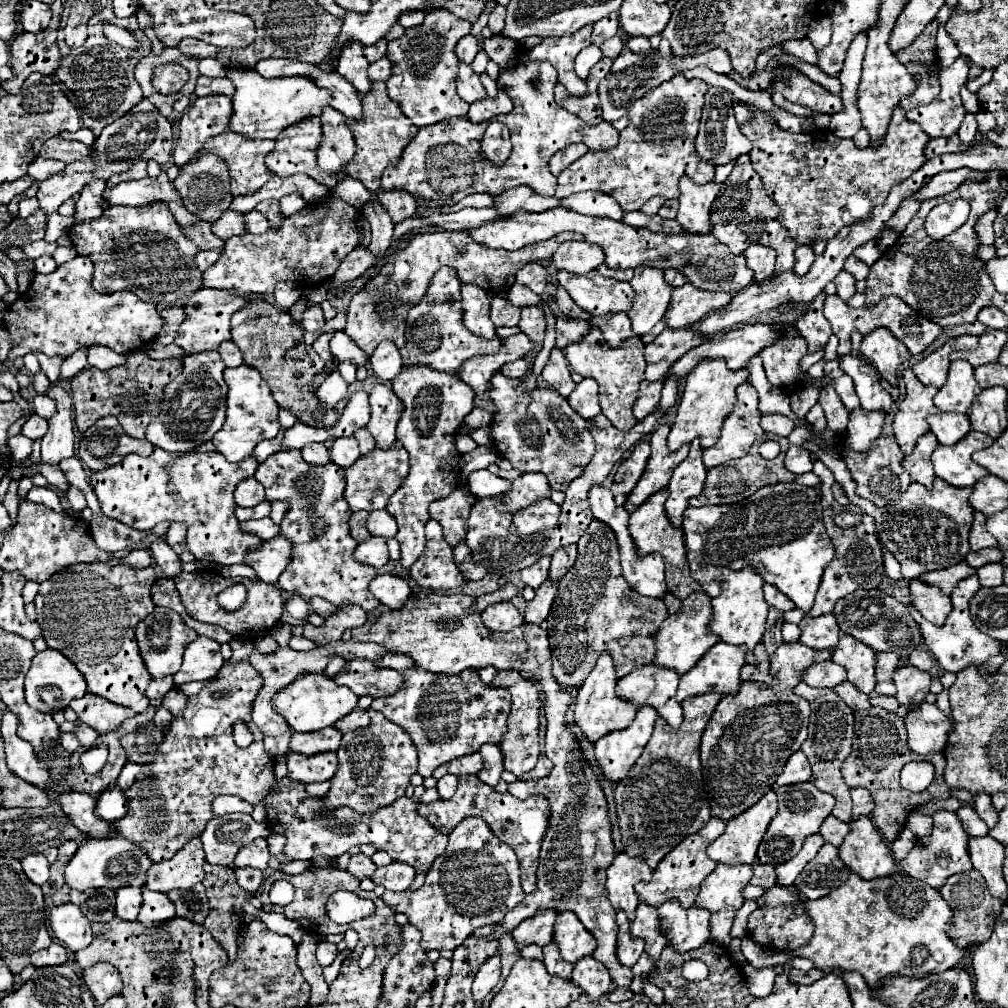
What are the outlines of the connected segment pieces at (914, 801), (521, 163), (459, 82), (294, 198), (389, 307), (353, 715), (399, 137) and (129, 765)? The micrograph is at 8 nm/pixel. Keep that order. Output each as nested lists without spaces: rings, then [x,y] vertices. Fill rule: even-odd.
[[[874,706],[870,710],[856,712],[854,716],[856,716],[854,744],[852,744],[852,754],[842,764],[842,778],[846,780],[850,788],[860,786],[872,794],[874,810],[870,818],[876,824],[876,828],[882,832],[882,836],[888,842],[892,842],[898,836],[898,832],[906,826],[906,818],[914,808],[934,802],[934,800],[946,800],[952,796],[952,792],[950,788],[946,788],[944,782],[932,782],[932,788],[920,794],[906,792],[904,788],[900,788],[898,784],[900,770],[904,764],[908,764],[916,756],[908,748],[904,720],[894,712],[888,712],[884,708],[874,708]]]
[[[518,48],[516,58],[506,68],[502,68],[500,84],[504,84],[502,88],[506,88],[510,98],[514,100],[514,110],[506,114],[506,126],[510,128],[510,134],[512,134],[514,156],[510,156],[510,164],[506,164],[506,168],[494,162],[482,164],[486,172],[478,172],[482,180],[478,180],[474,188],[470,188],[470,194],[502,192],[502,188],[510,190],[510,184],[518,184],[518,186],[526,184],[538,194],[550,196],[550,192],[556,192],[556,176],[548,170],[548,160],[560,148],[582,142],[594,152],[612,152],[618,146],[618,130],[610,122],[602,120],[600,124],[590,126],[578,116],[570,114],[568,110],[562,110],[554,102],[552,88],[556,84],[556,70],[548,62],[530,62],[526,58],[524,48]],[[504,76],[506,76],[506,84],[504,84]]]
[[[464,62],[458,64],[458,76],[456,76],[456,90],[458,90],[458,96],[462,100],[466,100],[468,104],[476,102],[476,100],[482,100],[486,96],[486,90],[484,86],[480,84],[480,78],[478,74]]]
[[[290,194],[290,196],[280,198],[280,212],[282,212],[284,218],[292,216],[294,212],[298,212],[298,208],[302,208],[302,206],[306,206],[306,202],[304,202],[304,198],[298,196],[298,194]]]
[[[466,230],[416,234],[404,250],[396,252],[380,268],[380,272],[352,296],[348,306],[348,322],[342,332],[346,332],[368,356],[376,350],[376,346],[382,340],[392,340],[398,348],[404,348],[406,314],[412,306],[416,306],[426,296],[426,288],[430,286],[430,280],[438,268],[451,266],[454,270],[458,270],[458,278],[464,284],[476,284],[490,294],[496,294],[500,290],[508,290],[514,284],[516,272],[524,264],[550,260],[556,248],[566,240],[584,240],[584,238],[576,232],[562,232],[550,240],[530,244],[526,248],[510,252],[510,250],[492,250],[492,248],[486,248],[484,244],[474,242]]]
[[[356,708],[354,712],[350,712],[346,718],[338,720],[338,724],[334,724],[336,728],[340,728],[342,732],[348,732],[348,730],[356,730],[360,726],[366,726],[370,722],[370,714],[368,710],[362,710],[362,708]]]
[[[372,82],[372,90],[366,96],[362,96],[362,106],[364,106],[364,116],[360,120],[346,120],[356,140],[356,154],[354,160],[348,164],[346,172],[352,178],[360,180],[370,192],[378,192],[382,172],[388,166],[398,164],[398,158],[402,156],[408,142],[416,136],[418,128],[414,128],[414,124],[410,124],[406,116],[402,116],[398,104],[390,100],[384,82]]]
[[[127,762],[123,767],[117,780],[117,785],[121,790],[128,790],[134,783],[137,774],[141,771],[142,766],[133,762]]]

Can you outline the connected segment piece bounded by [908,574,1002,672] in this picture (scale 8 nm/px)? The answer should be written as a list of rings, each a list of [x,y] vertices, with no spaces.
[[[970,576],[970,578],[964,578],[962,582],[958,582],[958,586],[954,588],[954,592],[950,594],[952,598],[952,612],[946,620],[944,626],[936,626],[936,624],[930,624],[928,620],[924,620],[922,616],[918,616],[914,612],[912,606],[908,606],[912,618],[918,622],[920,630],[922,630],[922,638],[924,638],[924,644],[928,648],[928,652],[936,658],[936,662],[946,670],[946,672],[958,672],[962,668],[966,668],[970,662],[974,664],[984,664],[990,656],[996,656],[1000,654],[1000,648],[1002,644],[982,632],[978,632],[978,628],[974,628],[974,622],[970,620],[970,598],[980,590],[980,584],[978,584],[978,576]]]

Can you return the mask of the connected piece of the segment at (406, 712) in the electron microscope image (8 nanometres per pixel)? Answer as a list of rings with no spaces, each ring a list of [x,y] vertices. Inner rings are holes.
[[[426,670],[402,672],[404,686],[388,698],[372,702],[388,720],[410,732],[418,750],[418,774],[428,778],[434,768],[464,754],[478,752],[482,744],[500,744],[506,734],[512,696],[508,688],[486,686],[476,670],[464,670],[458,676],[434,676]]]

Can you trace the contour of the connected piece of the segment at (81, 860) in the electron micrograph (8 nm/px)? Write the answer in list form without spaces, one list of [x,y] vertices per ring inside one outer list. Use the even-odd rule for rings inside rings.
[[[114,836],[106,840],[90,840],[84,846],[80,846],[74,858],[68,862],[66,884],[80,892],[88,888],[122,888],[122,886],[142,888],[146,884],[150,866],[152,860],[142,852],[142,848],[138,848],[138,844],[132,844],[122,836]]]

